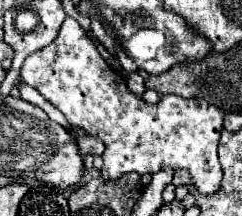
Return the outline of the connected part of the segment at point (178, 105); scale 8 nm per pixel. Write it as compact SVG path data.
M74 18L64 20L58 38L50 46L46 46L46 48L30 54L30 58L26 58L26 62L20 70L20 78L26 84L30 84L32 88L36 88L50 104L54 104L72 126L80 126L90 136L96 136L106 144L106 150L102 154L104 166L100 170L100 176L104 182L116 182L120 176L124 176L128 172L156 174L162 166L170 166L172 170L188 170L196 190L202 196L212 196L218 192L224 174L222 174L222 166L218 162L216 146L218 146L220 132L224 128L226 112L220 110L218 106L212 106L206 100L198 100L198 98L162 94L156 104L150 104L144 98L140 98L138 94L132 94L128 90L122 74L108 66L108 62L96 50L94 42L86 36L84 28Z

